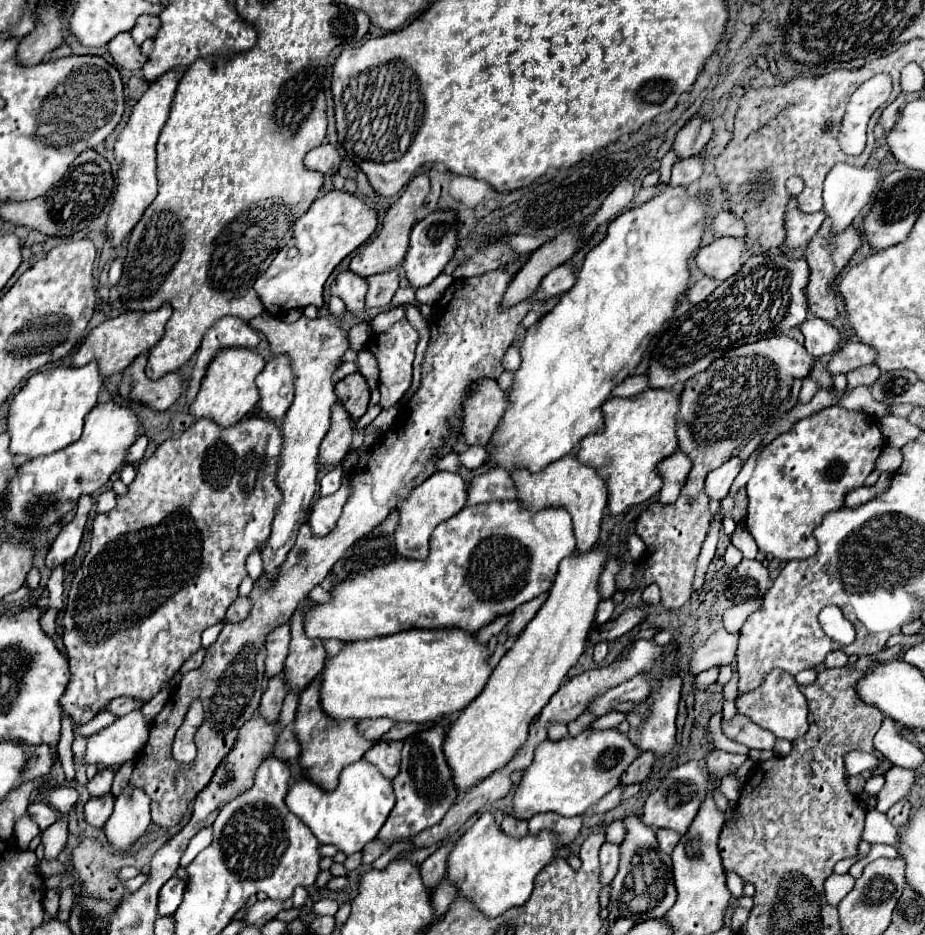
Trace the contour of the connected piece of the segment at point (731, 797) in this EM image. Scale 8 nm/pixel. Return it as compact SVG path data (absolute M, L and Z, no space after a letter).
M726 775L722 781L720 781L720 789L722 793L726 795L728 801L738 801L738 795L742 791L742 781L736 777L736 775Z

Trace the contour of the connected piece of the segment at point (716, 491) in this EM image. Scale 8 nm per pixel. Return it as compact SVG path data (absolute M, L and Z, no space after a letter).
M732 457L732 459L728 459L724 465L720 465L718 469L714 469L714 471L706 477L706 495L708 495L710 499L716 499L716 501L724 499L726 493L728 493L728 489L730 489L730 485L732 485L732 481L734 481L736 475L740 473L742 465L744 465L744 463L742 463L738 457Z

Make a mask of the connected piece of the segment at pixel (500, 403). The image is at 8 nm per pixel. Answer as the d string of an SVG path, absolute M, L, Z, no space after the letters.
M492 379L478 385L478 391L466 403L462 435L468 445L486 447L502 421L504 411L508 409L508 395L500 389L500 385Z

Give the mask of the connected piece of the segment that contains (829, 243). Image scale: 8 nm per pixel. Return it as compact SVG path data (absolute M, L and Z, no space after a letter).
M824 219L822 227L818 229L818 233L812 237L812 241L808 243L804 257L810 265L810 283L806 287L806 297L810 303L810 311L816 317L822 317L826 321L834 321L838 317L838 301L834 295L834 281L836 277L842 273L842 269L848 265L848 261L852 259L852 255L862 247L862 235L860 231L852 225L848 225L842 233L834 231L834 225L830 219Z

